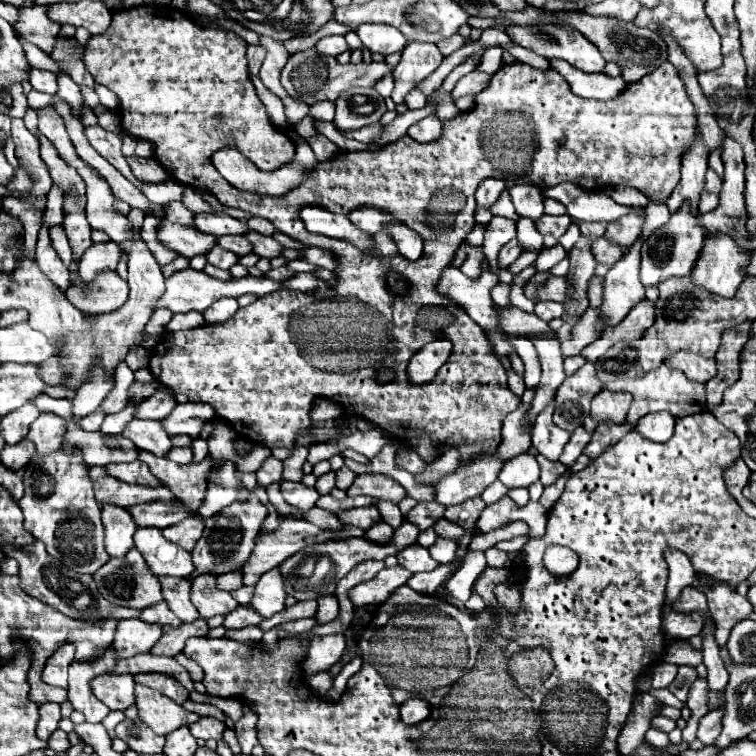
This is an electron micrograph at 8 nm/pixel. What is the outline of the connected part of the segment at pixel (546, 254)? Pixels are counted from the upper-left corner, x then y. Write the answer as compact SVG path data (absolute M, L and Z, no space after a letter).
M556 244L552 248L542 248L542 252L540 252L538 260L534 262L534 266L536 266L538 272L544 272L544 270L550 270L552 266L556 266L564 258L566 258L566 250L560 244Z

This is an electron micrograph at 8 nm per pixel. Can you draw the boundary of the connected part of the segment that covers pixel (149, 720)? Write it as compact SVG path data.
M136 686L136 706L138 716L142 722L146 722L156 734L170 734L180 726L190 726L200 720L198 714L192 714L184 710L178 702L170 700L158 690Z

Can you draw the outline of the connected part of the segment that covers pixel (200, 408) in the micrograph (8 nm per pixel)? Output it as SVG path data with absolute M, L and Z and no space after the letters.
M186 402L186 404L178 404L174 412L164 420L164 424L170 436L186 434L190 438L196 438L200 436L202 426L212 418L216 418L216 414L214 408L210 408L210 404Z

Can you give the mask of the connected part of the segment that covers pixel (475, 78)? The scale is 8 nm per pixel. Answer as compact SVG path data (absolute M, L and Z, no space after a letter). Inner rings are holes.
M470 72L458 80L451 92L452 98L456 100L458 96L468 96L468 94L476 96L478 92L482 92L482 88L488 86L488 82L490 82L488 76L482 76L480 72Z

